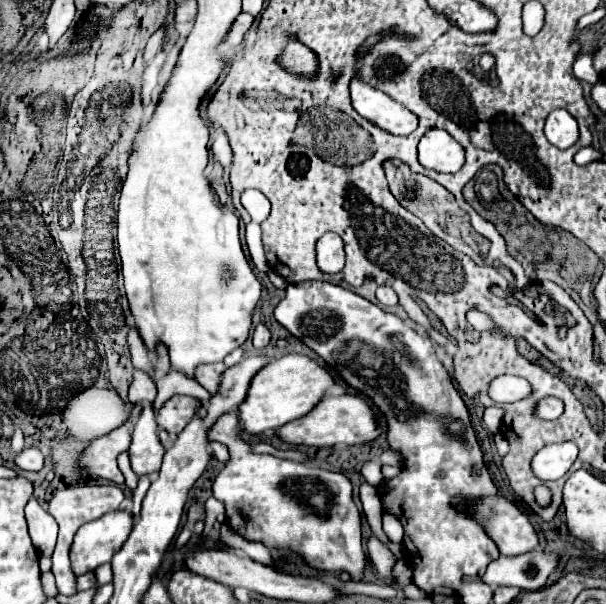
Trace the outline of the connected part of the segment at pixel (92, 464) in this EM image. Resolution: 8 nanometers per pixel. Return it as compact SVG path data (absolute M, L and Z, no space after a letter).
M135 405L129 419L117 427L115 431L95 439L83 453L79 465L93 475L99 475L115 485L123 485L123 473L117 467L117 455L127 451L131 445L131 431L133 431L133 421L139 417L143 405Z

